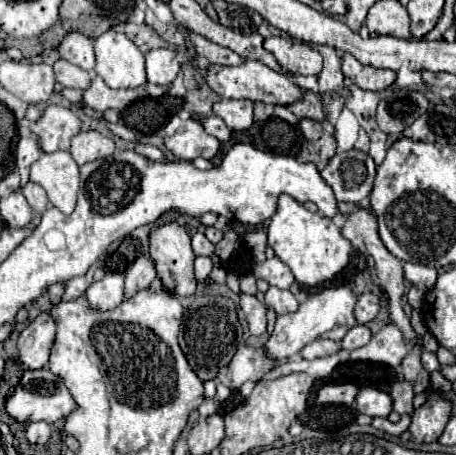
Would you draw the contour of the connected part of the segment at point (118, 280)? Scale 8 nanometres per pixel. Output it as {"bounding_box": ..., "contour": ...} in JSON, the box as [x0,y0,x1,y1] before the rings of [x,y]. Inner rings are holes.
{"bounding_box":[86,273,124,311],"contour":[[[106,273],[86,289],[86,297],[98,311],[116,309],[124,301],[124,273]]]}

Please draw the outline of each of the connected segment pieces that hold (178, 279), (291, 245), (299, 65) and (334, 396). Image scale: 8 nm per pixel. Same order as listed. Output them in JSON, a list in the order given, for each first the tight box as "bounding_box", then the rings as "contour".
[{"bounding_box":[150,221,194,295],"contour":[[[172,221],[154,229],[150,233],[150,257],[156,263],[156,271],[164,287],[176,295],[194,293],[194,253],[190,247],[190,233],[182,225]]]},{"bounding_box":[268,195,350,287],"contour":[[[290,195],[278,197],[276,213],[268,225],[268,245],[274,249],[276,257],[290,267],[296,281],[306,287],[314,287],[336,277],[350,261],[350,241],[342,237],[340,227],[320,213],[310,213]]]},{"bounding_box":[264,37,322,75],"contour":[[[270,37],[264,41],[264,49],[270,51],[288,73],[318,75],[322,71],[322,55],[304,41],[292,37]]]},{"bounding_box":[316,383,356,405],"contour":[[[342,383],[342,385],[324,385],[316,393],[316,403],[320,405],[352,405],[356,397],[356,385]]]}]

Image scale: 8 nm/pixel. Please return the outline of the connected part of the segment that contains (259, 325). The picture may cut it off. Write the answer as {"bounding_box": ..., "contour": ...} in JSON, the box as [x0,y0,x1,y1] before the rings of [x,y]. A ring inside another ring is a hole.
{"bounding_box":[240,295,266,337],"contour":[[[240,295],[240,307],[246,313],[250,333],[254,337],[266,333],[266,305],[260,303],[254,295]]]}

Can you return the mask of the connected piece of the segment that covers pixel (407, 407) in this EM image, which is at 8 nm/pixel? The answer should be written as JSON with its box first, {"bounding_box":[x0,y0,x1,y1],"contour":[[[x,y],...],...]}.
{"bounding_box":[390,381,414,415],"contour":[[[396,381],[394,385],[392,385],[392,391],[390,391],[390,395],[392,395],[392,401],[394,401],[394,411],[396,413],[408,413],[408,415],[412,415],[412,399],[414,399],[414,387],[412,387],[412,383],[408,383],[408,381]]]}

